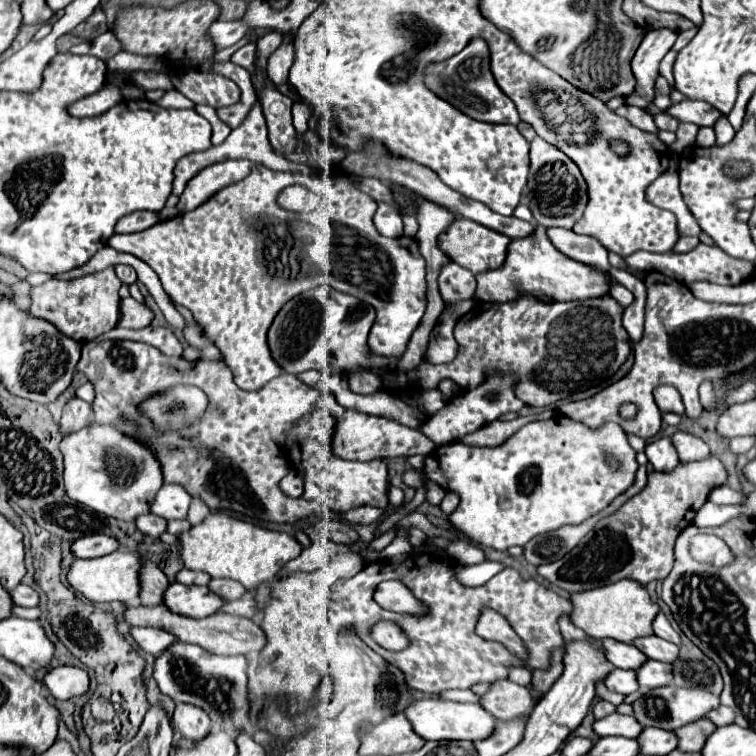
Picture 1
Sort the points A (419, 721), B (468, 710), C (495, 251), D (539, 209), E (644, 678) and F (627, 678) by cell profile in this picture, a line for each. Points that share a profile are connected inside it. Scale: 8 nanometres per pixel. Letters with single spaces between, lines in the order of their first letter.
A B
C
D
E
F

